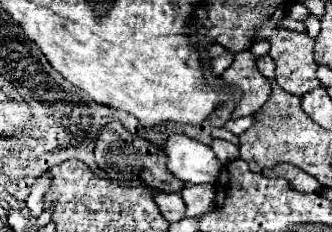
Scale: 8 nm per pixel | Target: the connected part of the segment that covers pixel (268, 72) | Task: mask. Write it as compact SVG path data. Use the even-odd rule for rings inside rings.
M269 53L257 59L257 67L259 67L259 71L261 71L269 81L275 81L275 75L273 75L275 63L273 63L273 59L271 59L271 55L269 55Z

